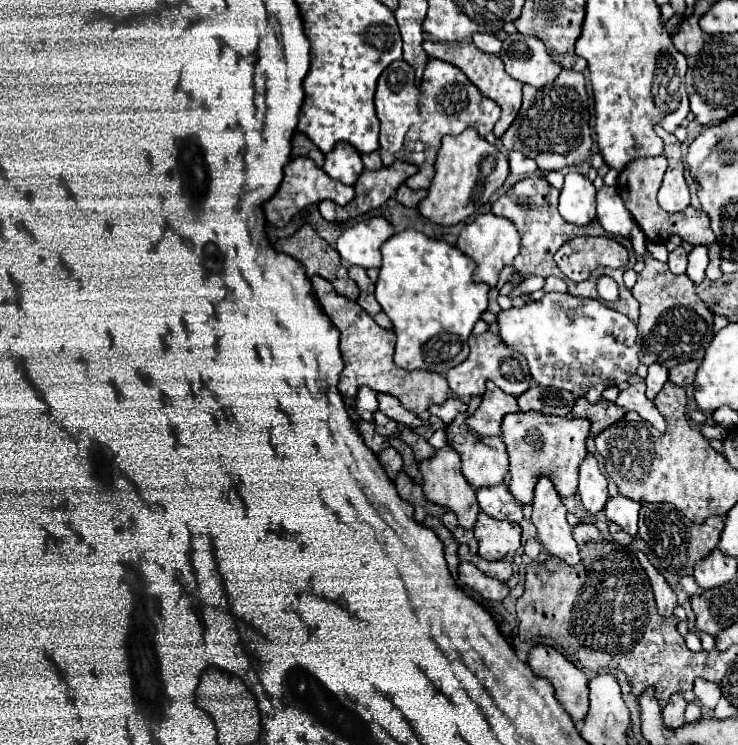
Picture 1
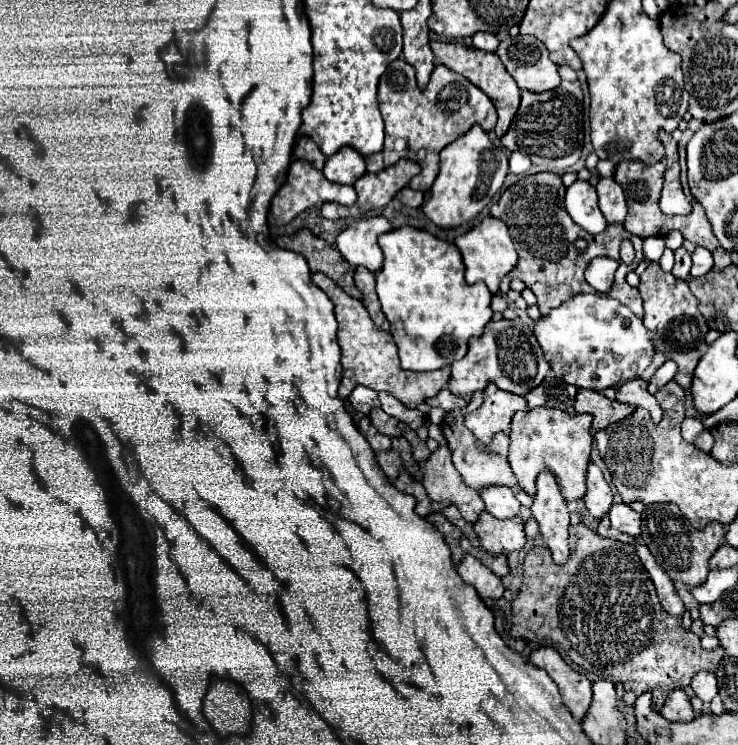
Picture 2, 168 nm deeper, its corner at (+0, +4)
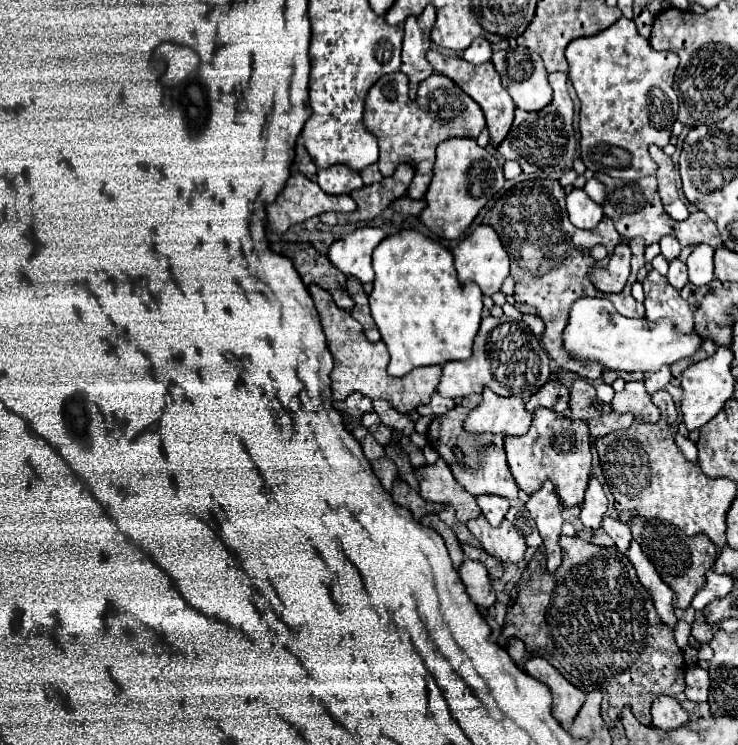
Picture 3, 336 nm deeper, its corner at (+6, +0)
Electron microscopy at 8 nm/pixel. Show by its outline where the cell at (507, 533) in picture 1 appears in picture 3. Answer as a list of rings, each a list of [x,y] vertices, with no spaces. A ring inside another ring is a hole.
[[[479,515],[477,519],[469,521],[467,527],[489,555],[501,559],[503,563],[517,563],[523,559],[527,545],[507,519],[503,519],[499,527],[491,527],[487,519]]]

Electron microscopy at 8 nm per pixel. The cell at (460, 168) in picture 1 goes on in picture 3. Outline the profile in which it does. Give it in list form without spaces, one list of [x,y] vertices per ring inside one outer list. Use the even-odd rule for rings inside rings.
[[[451,137],[451,139],[443,141],[437,147],[435,171],[433,171],[433,179],[431,179],[431,185],[429,185],[427,195],[425,195],[427,207],[421,213],[421,221],[425,223],[425,227],[433,235],[437,235],[441,239],[457,239],[473,223],[473,219],[487,205],[487,201],[503,187],[503,183],[505,183],[503,169],[501,169],[501,165],[497,163],[497,159],[487,149],[479,147],[475,139],[469,139],[469,137]]]

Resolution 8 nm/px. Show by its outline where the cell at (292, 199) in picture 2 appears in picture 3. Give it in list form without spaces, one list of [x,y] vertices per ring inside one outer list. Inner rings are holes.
[[[293,169],[293,171],[291,171],[291,177],[287,179],[285,189],[277,195],[277,199],[275,199],[273,203],[267,205],[267,221],[269,221],[271,231],[275,231],[275,233],[285,233],[291,225],[301,223],[301,221],[305,221],[305,219],[309,219],[309,217],[313,217],[313,215],[321,215],[321,213],[325,213],[325,211],[345,211],[345,213],[349,213],[349,211],[353,211],[355,207],[357,207],[357,205],[355,205],[355,201],[351,199],[351,195],[329,195],[329,193],[321,191],[321,187],[319,187],[315,181],[307,179],[301,171],[295,171],[295,169]]]

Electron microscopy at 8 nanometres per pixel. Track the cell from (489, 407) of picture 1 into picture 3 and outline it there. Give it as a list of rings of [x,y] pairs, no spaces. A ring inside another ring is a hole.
[[[485,387],[483,401],[465,419],[465,431],[477,435],[525,435],[531,425],[531,417],[533,415],[525,411],[519,397],[499,397]]]

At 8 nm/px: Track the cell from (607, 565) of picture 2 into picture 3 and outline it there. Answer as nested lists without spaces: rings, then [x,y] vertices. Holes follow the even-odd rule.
[[[561,535],[559,539],[561,547],[563,547],[563,563],[561,567],[555,571],[555,573],[547,573],[545,569],[545,563],[543,563],[543,557],[539,553],[533,555],[533,559],[529,561],[527,569],[523,571],[519,583],[517,583],[517,597],[513,599],[513,605],[509,607],[507,615],[505,615],[505,625],[503,625],[503,633],[501,637],[503,639],[509,639],[509,637],[519,637],[525,647],[527,647],[527,653],[533,655],[533,657],[545,657],[569,683],[573,683],[575,687],[587,687],[587,689],[599,689],[603,693],[609,695],[609,717],[611,719],[617,719],[621,715],[621,709],[625,705],[631,705],[633,707],[633,715],[643,723],[643,725],[649,725],[651,723],[651,703],[659,697],[659,695],[679,695],[683,693],[685,689],[685,655],[683,651],[677,647],[675,643],[675,637],[673,637],[673,629],[671,627],[665,627],[665,623],[661,623],[659,615],[655,613],[655,607],[653,607],[653,599],[651,595],[645,591],[645,587],[641,587],[637,575],[635,575],[635,569],[633,565],[629,563],[629,559],[617,551],[615,547],[599,547],[599,545],[593,545],[593,543],[587,543],[583,541],[581,537],[573,535],[573,537],[565,537]],[[573,597],[573,601],[557,601],[557,599],[569,599]]]

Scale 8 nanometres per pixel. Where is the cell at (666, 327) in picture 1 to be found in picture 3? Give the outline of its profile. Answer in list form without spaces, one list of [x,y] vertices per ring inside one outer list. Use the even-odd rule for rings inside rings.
[[[649,271],[645,281],[645,309],[647,309],[647,319],[657,321],[657,319],[671,319],[677,331],[689,333],[693,331],[693,313],[689,309],[689,303],[679,295],[675,287],[669,285],[667,277],[659,275],[657,271]]]

